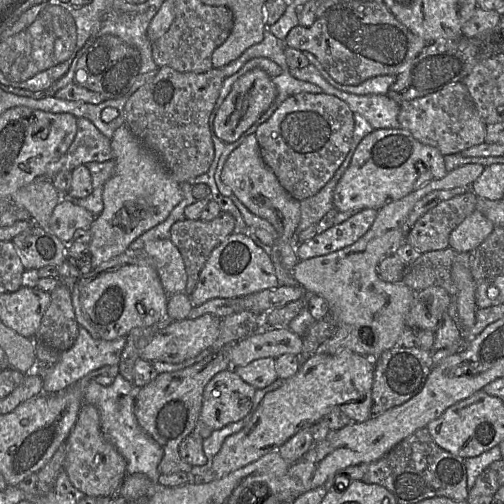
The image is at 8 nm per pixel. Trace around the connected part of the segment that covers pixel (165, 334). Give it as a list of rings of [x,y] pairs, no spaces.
[[[204,315],[197,319],[172,321],[165,328],[157,331],[140,350],[140,359],[149,362],[178,364],[193,358],[204,350],[211,350],[218,335],[221,319],[215,315]]]

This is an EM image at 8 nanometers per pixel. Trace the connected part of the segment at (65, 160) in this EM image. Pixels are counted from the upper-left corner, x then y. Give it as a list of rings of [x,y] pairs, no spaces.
[[[77,118],[77,134],[67,152],[46,167],[45,177],[52,180],[61,171],[73,171],[89,162],[113,159],[112,139],[107,138],[86,118]]]

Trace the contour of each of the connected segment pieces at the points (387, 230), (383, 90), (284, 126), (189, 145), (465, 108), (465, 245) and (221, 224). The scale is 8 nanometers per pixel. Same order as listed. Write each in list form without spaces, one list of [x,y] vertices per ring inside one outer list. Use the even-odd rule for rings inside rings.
[[[467,164],[449,171],[444,178],[432,180],[407,196],[383,206],[367,233],[351,246],[324,256],[300,260],[293,268],[294,279],[307,294],[321,296],[326,300],[329,317],[337,327],[353,325],[372,329],[375,335],[371,357],[373,361],[384,351],[397,346],[397,341],[406,327],[405,316],[414,296],[414,291],[403,282],[388,283],[377,276],[376,268],[380,261],[393,255],[406,243],[406,220],[419,200],[433,191],[471,187],[484,169],[480,164]]]
[[[302,51],[302,52],[309,60],[309,63],[314,65],[317,68],[319,73],[327,82],[329,82],[336,89],[343,92],[347,92],[355,95],[372,95],[372,94],[387,95],[390,87],[394,84],[396,80],[396,76],[383,75],[383,76],[376,76],[376,77],[370,78],[356,86],[342,85],[336,82],[329,75],[329,73],[323,68],[321,63],[312,53],[308,51]]]
[[[325,93],[286,98],[255,133],[261,157],[282,187],[301,201],[317,194],[333,177],[352,144],[354,115],[348,104]]]
[[[169,66],[158,68],[156,76],[135,91],[125,104],[125,123],[143,146],[152,151],[177,183],[206,173],[215,157],[209,118],[219,97],[225,76],[221,68],[202,72],[180,72]]]
[[[456,82],[440,91],[399,106],[400,128],[409,131],[420,143],[436,148],[443,156],[459,154],[470,147],[485,143],[487,125],[481,119],[463,82]]]
[[[476,209],[452,231],[449,248],[467,253],[478,247],[494,228],[494,224]]]
[[[221,214],[211,221],[178,221],[172,225],[170,240],[179,250],[187,273],[186,295],[197,286],[200,273],[212,251],[236,231],[234,217]]]

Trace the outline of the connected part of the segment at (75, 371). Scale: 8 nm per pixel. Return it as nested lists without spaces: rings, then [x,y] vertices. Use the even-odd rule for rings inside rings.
[[[79,326],[78,336],[74,345],[70,349],[61,352],[59,361],[53,367],[41,368],[43,372],[43,393],[59,393],[92,371],[104,366],[119,366],[121,354],[126,346],[126,342],[127,336],[112,341],[95,339],[85,328]]]

